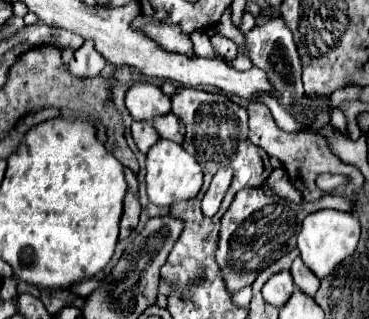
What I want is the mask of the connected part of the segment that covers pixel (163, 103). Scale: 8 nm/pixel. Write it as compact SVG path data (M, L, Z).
M136 82L126 92L126 108L134 120L150 122L156 116L170 112L170 96L166 96L158 86L148 82Z

